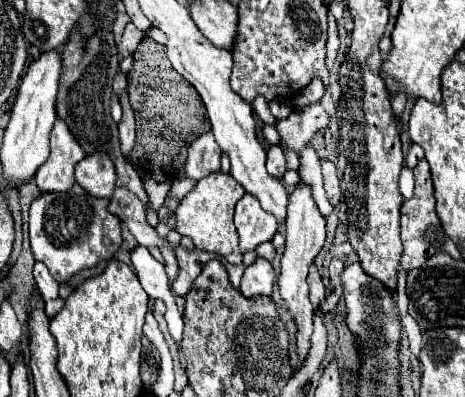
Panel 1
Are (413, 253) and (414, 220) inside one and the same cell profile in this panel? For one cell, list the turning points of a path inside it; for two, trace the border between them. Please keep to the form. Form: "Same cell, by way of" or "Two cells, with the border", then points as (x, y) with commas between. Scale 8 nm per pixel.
Same cell, by way of (420, 236)

